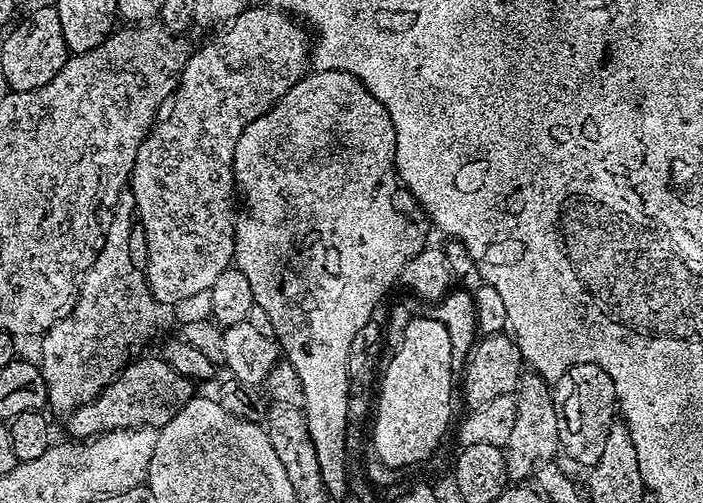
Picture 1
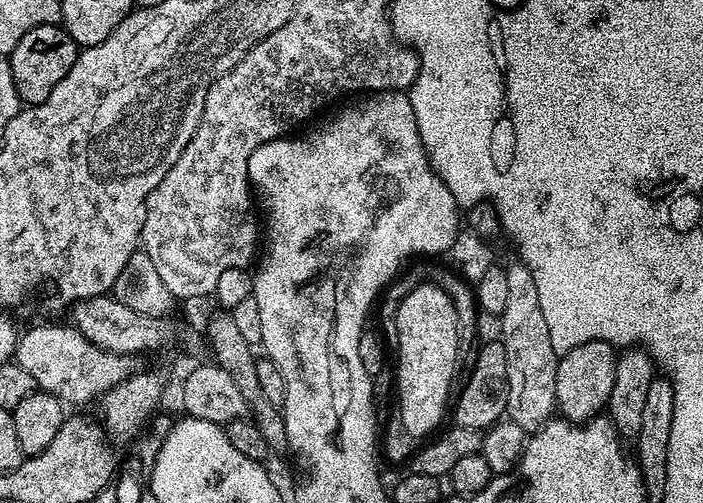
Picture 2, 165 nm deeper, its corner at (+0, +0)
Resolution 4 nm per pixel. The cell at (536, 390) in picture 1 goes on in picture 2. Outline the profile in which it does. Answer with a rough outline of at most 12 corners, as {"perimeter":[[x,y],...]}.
{"perimeter":[[523,261],[506,267],[498,322],[507,419],[539,430],[557,411],[558,354]]}

